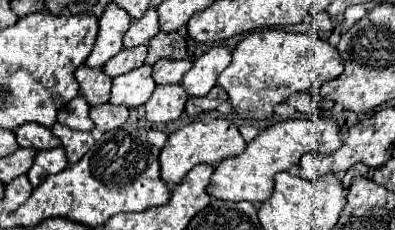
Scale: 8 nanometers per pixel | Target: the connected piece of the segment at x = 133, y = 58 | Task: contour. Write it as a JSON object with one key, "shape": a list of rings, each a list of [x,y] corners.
{"shape":[[[139,45],[139,47],[133,47],[133,49],[123,49],[113,59],[109,59],[109,63],[103,67],[105,69],[103,73],[109,75],[109,77],[129,73],[129,71],[141,67],[145,57],[147,57],[147,47],[145,45]]]}

